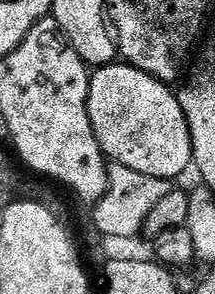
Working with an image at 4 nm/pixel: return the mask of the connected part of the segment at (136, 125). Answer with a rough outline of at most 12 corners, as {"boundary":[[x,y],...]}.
{"boundary":[[145,71],[91,73],[108,162],[171,181],[193,165],[178,96]]}

